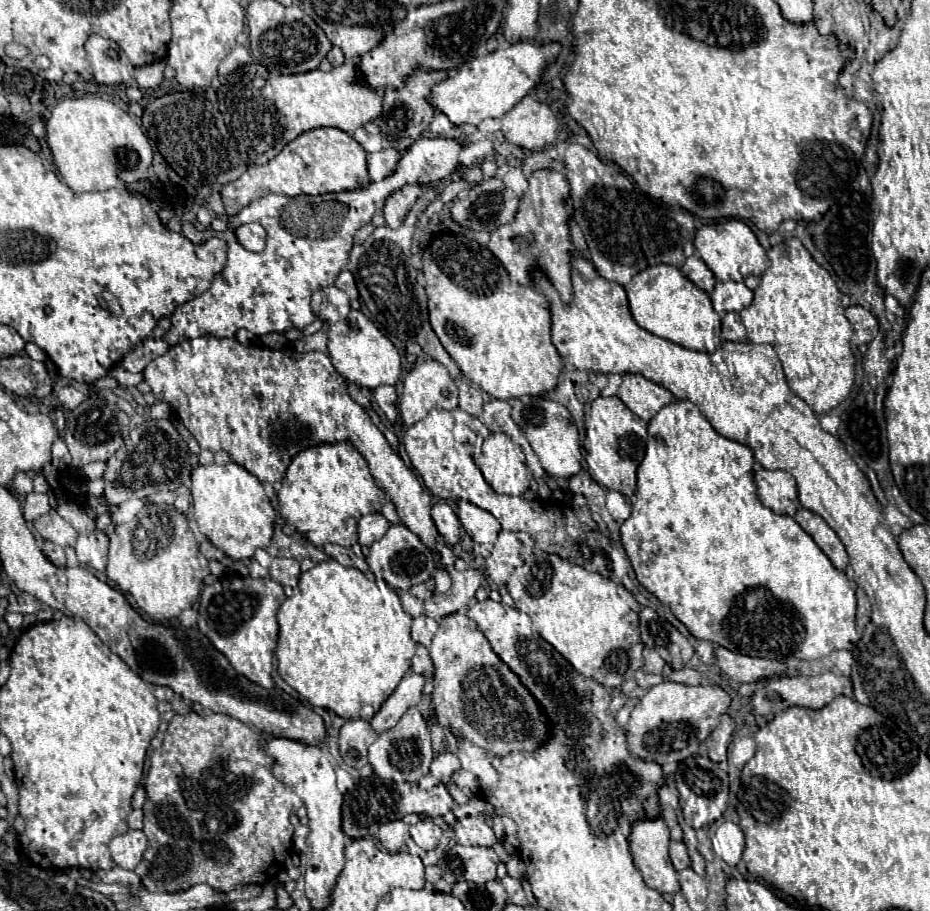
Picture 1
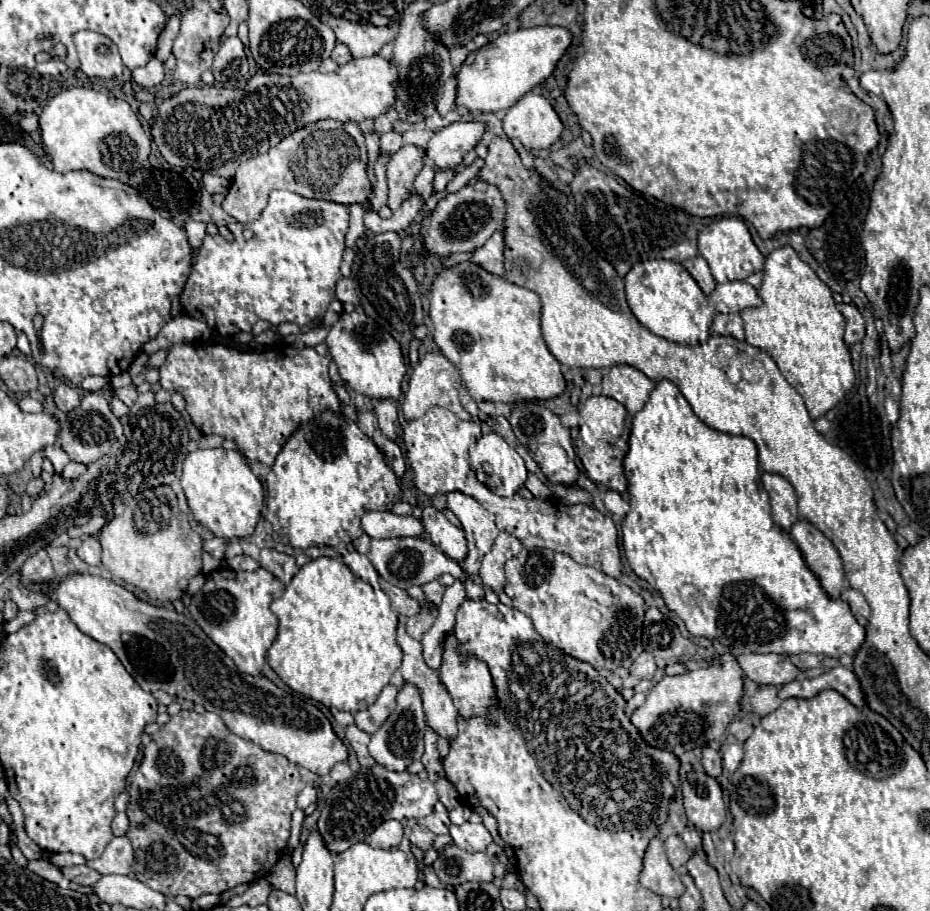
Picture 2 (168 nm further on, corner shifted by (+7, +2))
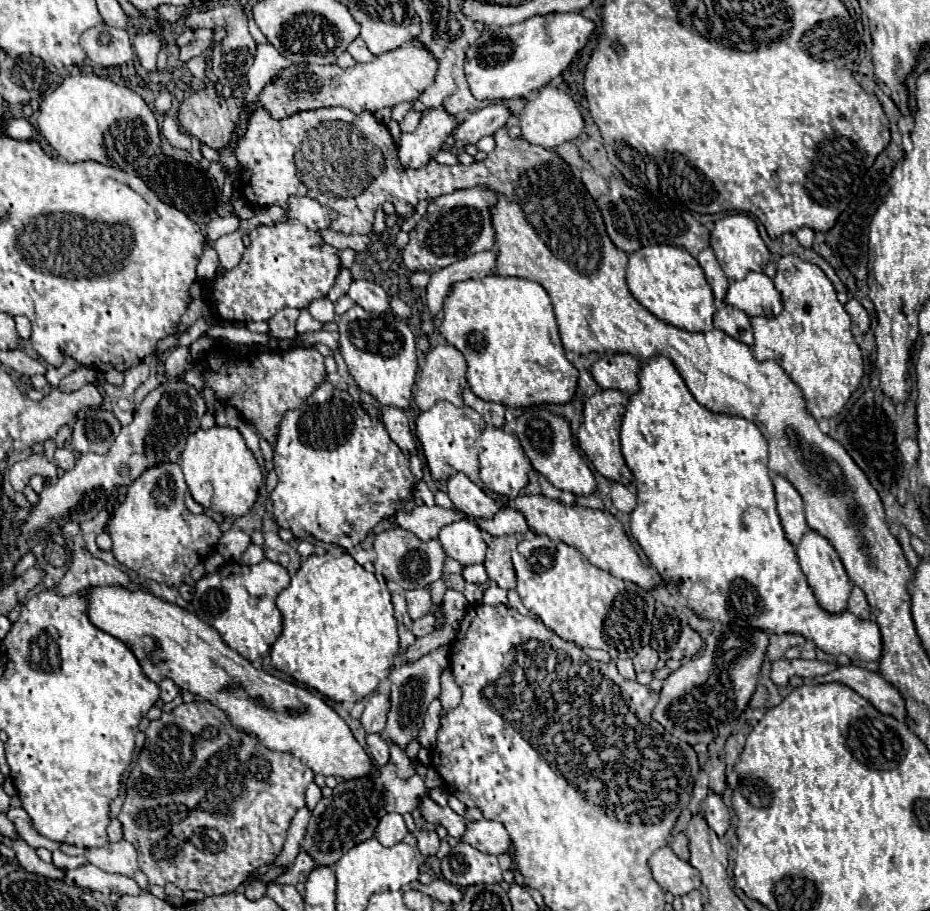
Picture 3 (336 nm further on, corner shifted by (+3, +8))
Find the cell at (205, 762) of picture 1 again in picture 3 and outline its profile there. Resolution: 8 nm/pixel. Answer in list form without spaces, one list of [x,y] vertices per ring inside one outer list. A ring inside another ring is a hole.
[[[192,701],[192,703],[182,703],[180,707],[176,707],[170,713],[162,713],[160,719],[150,721],[150,727],[144,731],[146,735],[146,743],[138,755],[138,763],[132,769],[132,773],[128,775],[126,781],[126,799],[122,805],[122,811],[118,813],[118,821],[122,823],[122,833],[124,833],[124,841],[130,841],[136,851],[138,851],[138,865],[140,869],[148,875],[148,881],[154,885],[164,887],[166,883],[174,883],[178,885],[182,891],[194,889],[194,891],[202,891],[204,895],[224,895],[230,891],[236,891],[236,887],[258,867],[274,861],[278,857],[278,853],[282,851],[282,845],[286,841],[286,833],[290,827],[290,821],[294,817],[294,813],[304,807],[304,791],[308,787],[308,783],[314,779],[314,773],[310,767],[306,767],[300,759],[296,759],[292,753],[280,753],[280,751],[270,751],[268,747],[264,747],[256,737],[236,729],[230,725],[228,717],[214,707],[208,701]],[[146,855],[148,855],[148,863],[152,859],[156,869],[146,869]]]

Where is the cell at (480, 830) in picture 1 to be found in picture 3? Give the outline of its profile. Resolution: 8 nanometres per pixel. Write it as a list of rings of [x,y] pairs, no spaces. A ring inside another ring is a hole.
[[[488,819],[468,823],[462,841],[470,843],[482,853],[492,853],[492,855],[510,853],[512,849],[512,841],[504,825],[500,825],[498,821],[488,821]]]

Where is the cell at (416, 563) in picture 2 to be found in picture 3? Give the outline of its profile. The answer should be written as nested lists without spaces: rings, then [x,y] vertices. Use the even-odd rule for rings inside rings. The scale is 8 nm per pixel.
[[[390,529],[376,535],[374,551],[376,551],[374,561],[376,571],[380,571],[386,581],[398,583],[402,589],[424,589],[442,577],[446,553],[440,541],[420,541],[414,533],[406,529]]]

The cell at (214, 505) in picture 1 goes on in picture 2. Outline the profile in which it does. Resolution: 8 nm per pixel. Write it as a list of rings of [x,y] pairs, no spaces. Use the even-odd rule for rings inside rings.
[[[222,447],[196,449],[184,461],[182,487],[194,519],[212,531],[214,537],[232,541],[254,533],[264,507],[264,489],[238,451],[224,451]]]

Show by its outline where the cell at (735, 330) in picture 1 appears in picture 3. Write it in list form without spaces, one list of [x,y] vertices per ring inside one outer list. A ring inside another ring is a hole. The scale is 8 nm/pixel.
[[[726,305],[722,309],[716,311],[714,315],[714,327],[724,331],[726,335],[730,335],[732,339],[740,341],[740,343],[746,343],[746,345],[752,345],[754,343],[754,337],[752,337],[752,325],[750,325],[750,317],[732,307],[732,305]]]

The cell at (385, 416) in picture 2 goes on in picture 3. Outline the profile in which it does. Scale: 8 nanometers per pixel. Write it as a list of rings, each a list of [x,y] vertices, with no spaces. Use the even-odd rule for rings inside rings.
[[[384,407],[384,411],[382,411],[382,423],[386,425],[392,441],[402,451],[408,451],[412,455],[416,453],[416,443],[414,443],[414,437],[410,433],[410,423],[408,423],[408,417],[404,415],[402,409]]]

